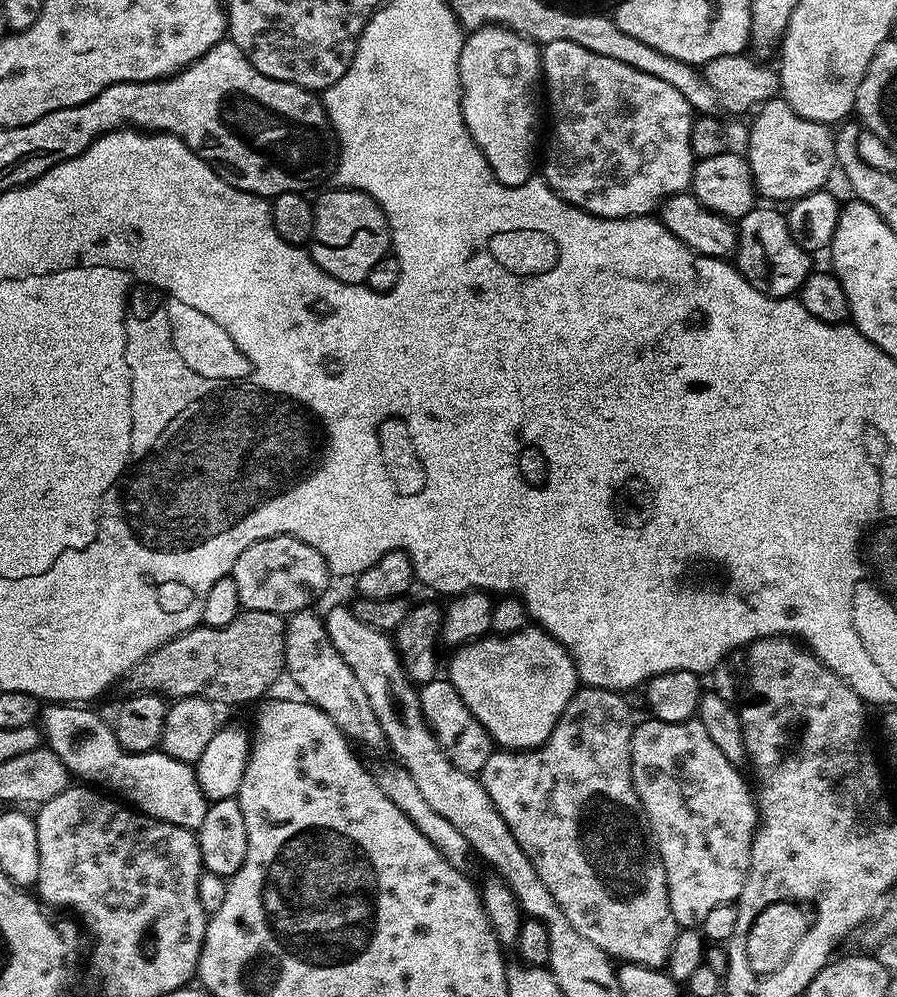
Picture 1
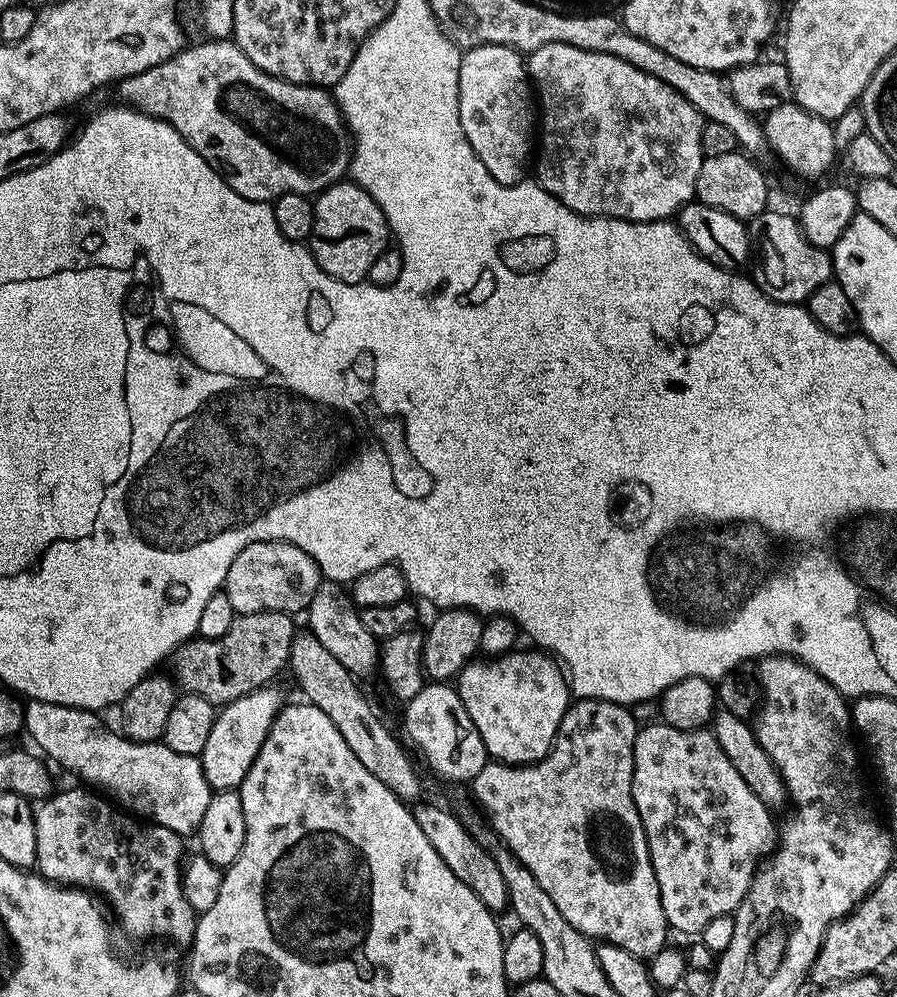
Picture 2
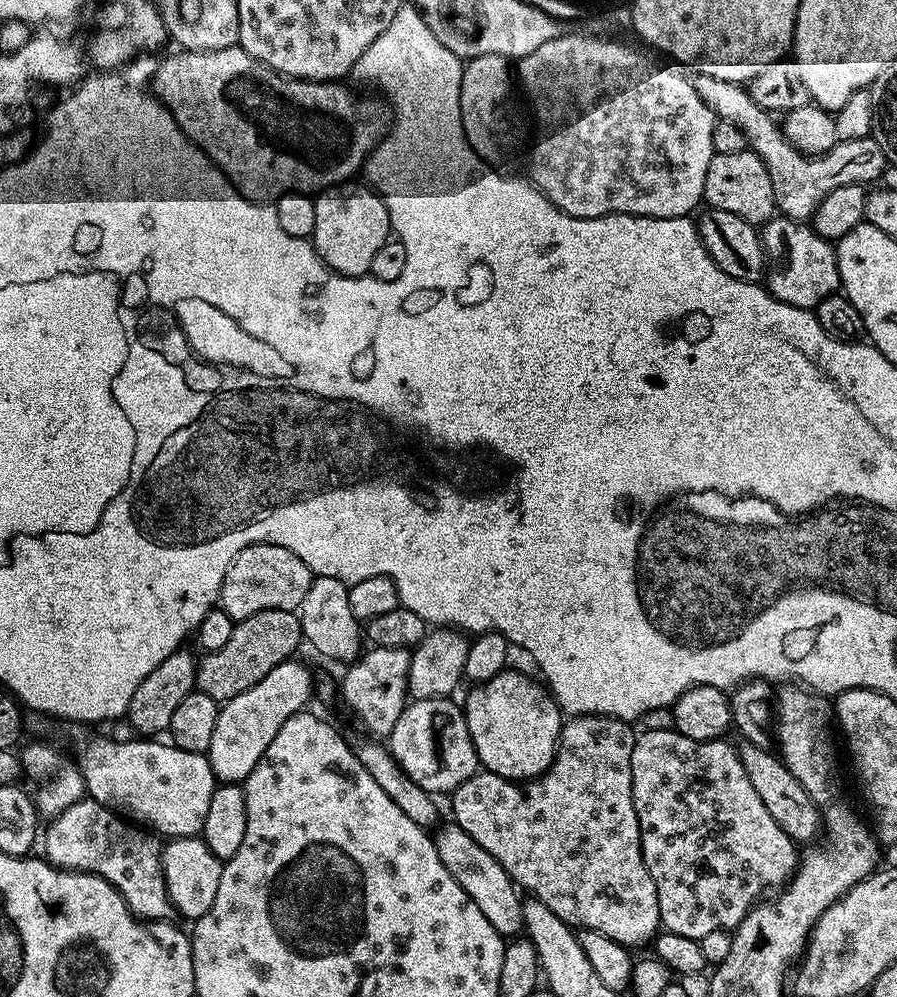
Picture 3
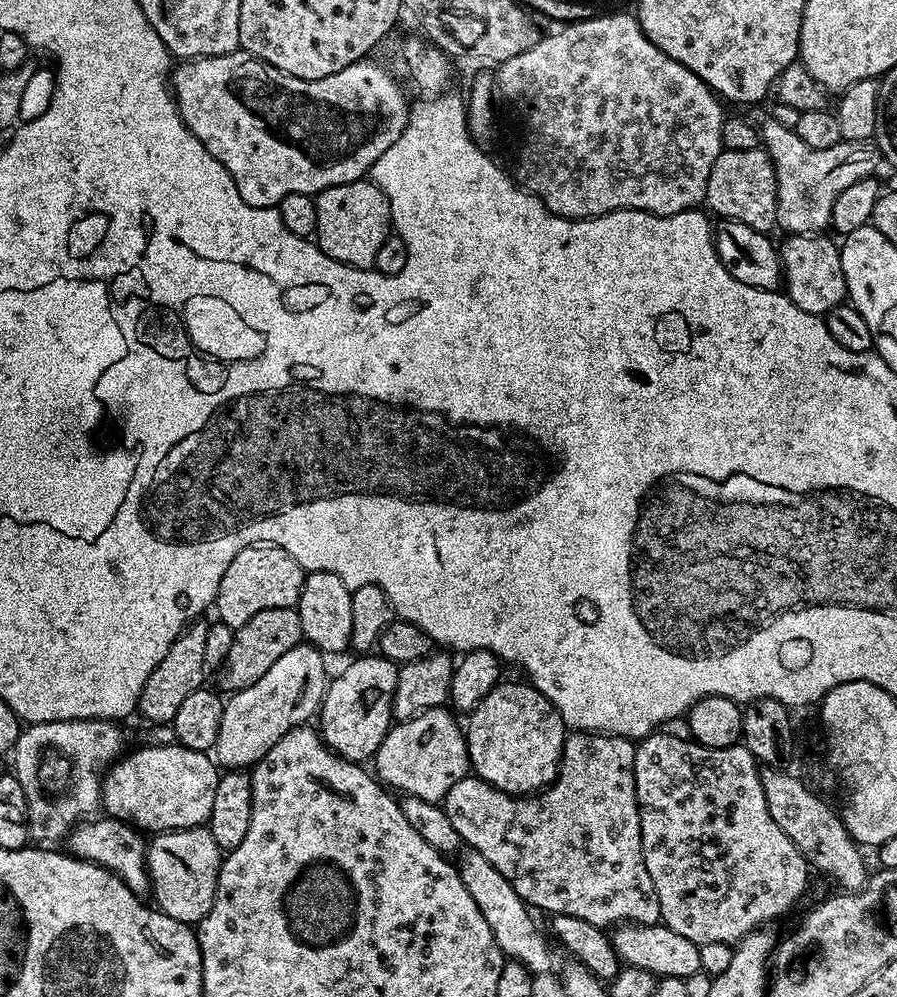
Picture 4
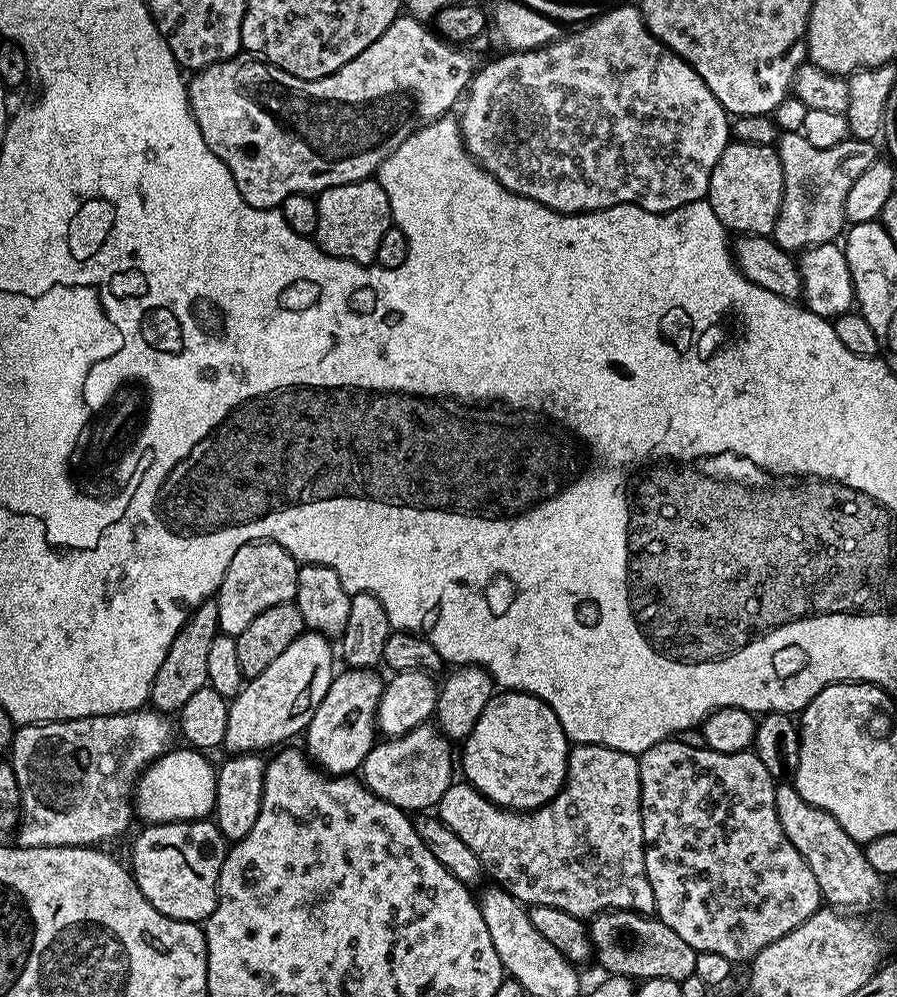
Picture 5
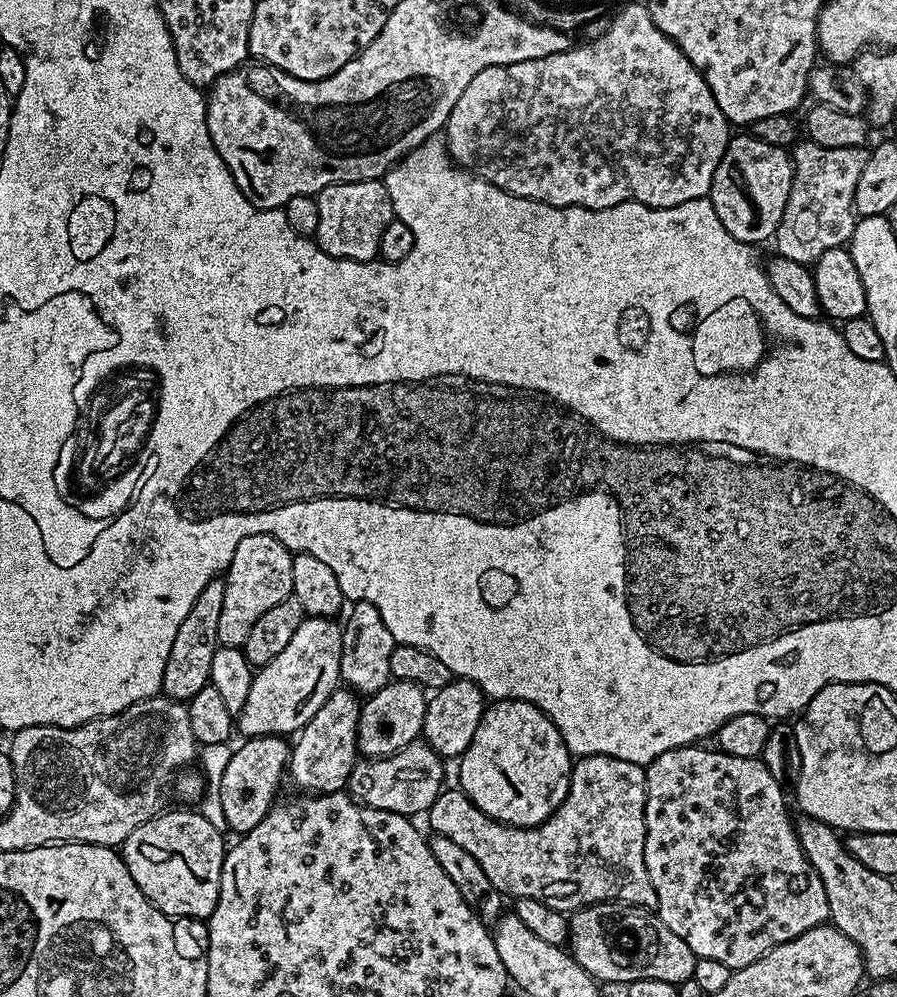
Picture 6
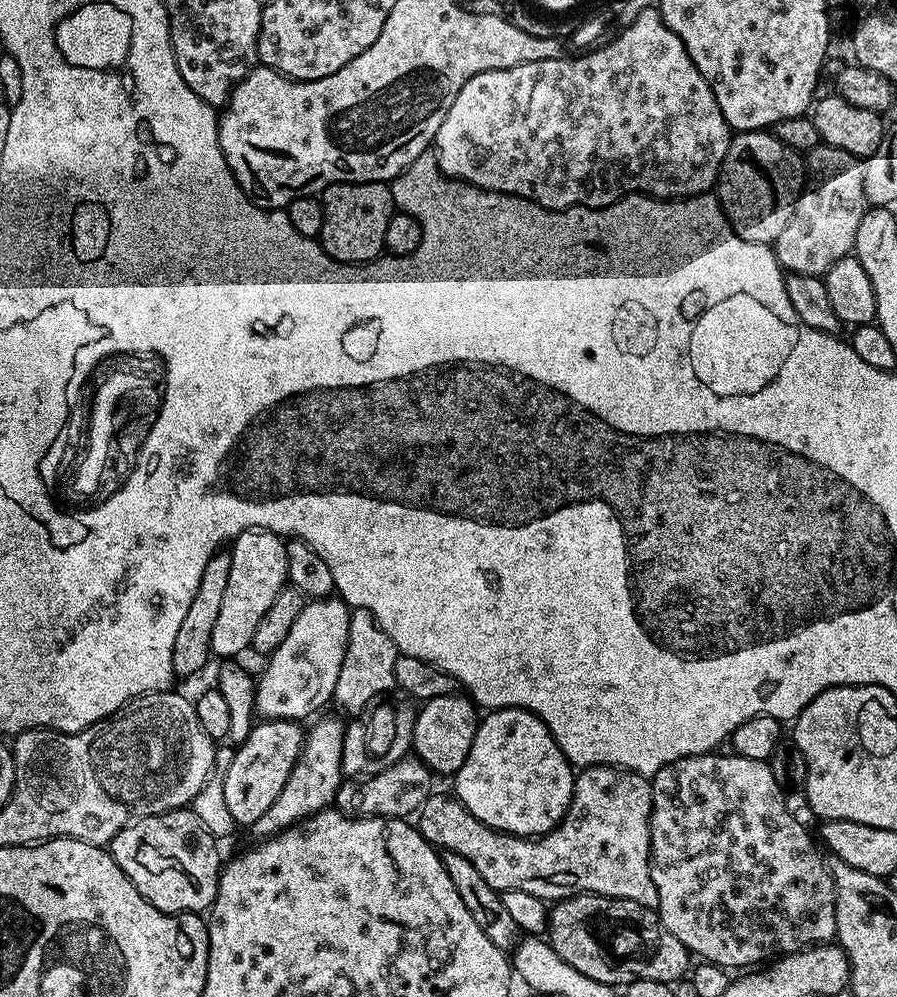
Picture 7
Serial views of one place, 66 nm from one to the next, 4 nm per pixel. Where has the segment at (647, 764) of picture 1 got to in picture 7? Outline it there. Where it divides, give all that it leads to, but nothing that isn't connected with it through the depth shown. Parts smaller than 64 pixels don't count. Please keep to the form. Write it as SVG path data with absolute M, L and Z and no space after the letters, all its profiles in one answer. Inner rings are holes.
M705 754L690 756L678 762L662 766L655 776L651 777L652 817L650 818L650 874L658 890L658 913L666 930L674 934L693 957L701 961L717 964L725 970L748 970L759 960L779 957L781 954L798 952L818 944L829 943L836 935L836 884L832 880L829 865L820 857L821 849L817 841L792 817L788 809L786 794L778 786L772 773L771 763L762 760L751 760L745 756L727 754Z

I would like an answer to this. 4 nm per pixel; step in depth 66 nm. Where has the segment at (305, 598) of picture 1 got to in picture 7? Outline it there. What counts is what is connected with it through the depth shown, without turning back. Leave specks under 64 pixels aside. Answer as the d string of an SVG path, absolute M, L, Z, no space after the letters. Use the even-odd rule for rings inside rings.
M243 532L231 541L230 551L230 579L222 597L222 611L214 621L214 635L210 638L212 656L216 658L236 658L239 652L247 653L251 649L254 630L258 630L262 614L270 610L271 603L289 583L285 541L275 532Z

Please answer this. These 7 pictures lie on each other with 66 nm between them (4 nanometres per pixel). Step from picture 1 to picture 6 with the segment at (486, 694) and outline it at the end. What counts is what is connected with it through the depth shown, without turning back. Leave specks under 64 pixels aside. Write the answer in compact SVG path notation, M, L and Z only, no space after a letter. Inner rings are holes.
M492 700L484 709L482 722L478 722L478 730L474 730L474 738L470 738L470 746L458 757L458 764L460 764L458 787L461 792L468 795L468 800L474 806L478 806L478 810L482 810L482 814L486 814L491 820L509 824L515 828L533 828L549 820L554 814L554 810L558 810L558 806L562 806L562 802L570 790L573 763L574 757L569 752L566 742L562 742L562 734L558 730L558 726L554 726L551 718L538 705L530 703L529 700Z

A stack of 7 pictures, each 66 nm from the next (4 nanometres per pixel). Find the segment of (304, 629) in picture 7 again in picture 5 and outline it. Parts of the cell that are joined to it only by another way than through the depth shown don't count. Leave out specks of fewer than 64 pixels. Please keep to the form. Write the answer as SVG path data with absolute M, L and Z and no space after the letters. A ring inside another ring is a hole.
M306 630L296 639L294 642L290 642L290 646L286 646L286 650L282 650L282 654L277 660L270 666L266 666L266 670L262 670L262 674L251 677L241 687L240 693L237 696L231 697L230 703L228 705L228 717L226 718L226 738L223 742L223 747L225 749L229 748L227 751L232 754L260 754L265 750L263 748L275 749L277 746L284 746L289 743L288 740L291 736L299 737L303 733L304 729L308 727L310 718L314 718L314 710L318 710L318 702L322 702L322 698L326 698L326 690L330 690L330 682L332 681L334 675L334 667L332 668L332 652L334 656L334 648L330 645L329 637L320 635L317 632Z

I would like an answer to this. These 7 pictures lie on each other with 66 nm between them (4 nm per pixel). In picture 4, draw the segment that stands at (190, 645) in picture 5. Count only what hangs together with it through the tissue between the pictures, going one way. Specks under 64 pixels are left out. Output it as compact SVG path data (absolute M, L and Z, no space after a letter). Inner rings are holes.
M193 622L180 633L166 650L166 658L154 666L154 674L146 678L146 686L142 686L142 694L138 705L139 715L144 715L152 724L171 725L174 714L178 714L178 709L182 707L182 702L186 699L186 694L194 690L205 687L204 672L208 668L206 662L206 634L208 624L204 622Z

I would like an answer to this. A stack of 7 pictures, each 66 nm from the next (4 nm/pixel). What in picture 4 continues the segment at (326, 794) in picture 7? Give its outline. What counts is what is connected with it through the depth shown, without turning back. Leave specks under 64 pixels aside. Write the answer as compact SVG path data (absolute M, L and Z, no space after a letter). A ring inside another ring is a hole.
M360 654L352 659L356 660L350 661L328 681L318 713L318 731L331 752L347 760L368 762L375 757L378 746L382 746L382 738L392 729L392 703L400 669L395 662L379 654Z

